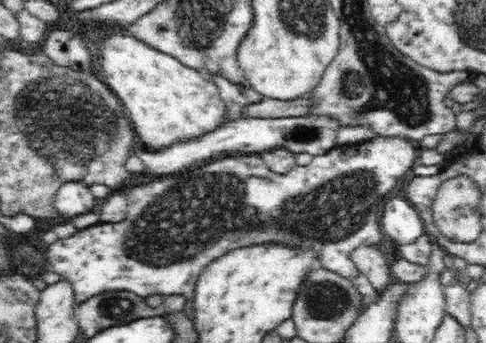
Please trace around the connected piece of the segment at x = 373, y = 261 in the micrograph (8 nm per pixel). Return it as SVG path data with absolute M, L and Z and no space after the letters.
M363 245L350 252L356 267L372 282L375 288L384 289L391 283L390 265L379 245Z

